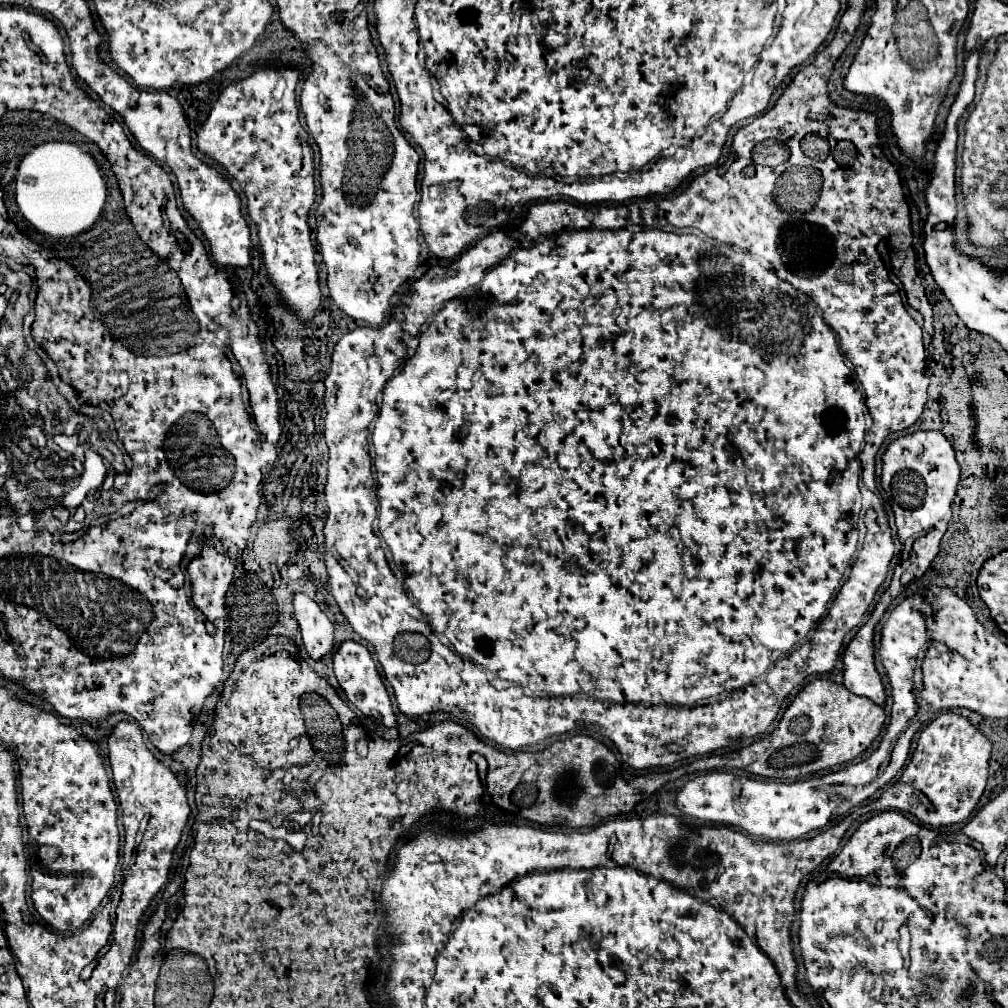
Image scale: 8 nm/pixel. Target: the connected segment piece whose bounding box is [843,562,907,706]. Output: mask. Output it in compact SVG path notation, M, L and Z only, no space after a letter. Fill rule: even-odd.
M901 562L901 564L897 566L891 586L889 586L889 588L885 590L885 594L881 596L881 600L879 600L879 604L875 606L873 614L869 616L867 624L865 624L865 626L855 634L855 638L849 642L849 646L847 646L847 650L845 650L845 658L843 658L843 660L845 660L845 688L847 688L847 690L851 690L851 692L853 692L853 694L857 694L857 696L865 696L865 698L869 698L871 702L875 702L875 704L879 704L879 706L883 706L883 704L885 704L887 696L885 696L885 688L883 688L881 676L879 676L879 672L877 672L877 668L875 668L875 642L873 642L873 632L875 632L875 626L879 624L881 616L885 614L885 610L887 610L889 602L899 594L899 590L901 590L899 578L901 578L901 574L903 574L903 572L907 572L905 562Z

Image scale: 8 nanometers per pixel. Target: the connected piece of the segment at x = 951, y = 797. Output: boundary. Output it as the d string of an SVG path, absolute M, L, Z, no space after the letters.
M943 712L919 736L915 754L907 764L899 782L883 792L883 798L869 808L923 808L917 820L931 826L949 826L965 822L983 796L989 776L991 742L965 718L953 712Z

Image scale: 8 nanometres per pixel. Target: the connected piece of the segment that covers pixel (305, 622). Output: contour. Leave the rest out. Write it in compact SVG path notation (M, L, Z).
M295 594L293 604L295 604L295 618L299 622L303 646L307 654L313 660L323 660L335 644L331 620L325 616L319 604L311 600L307 594Z

